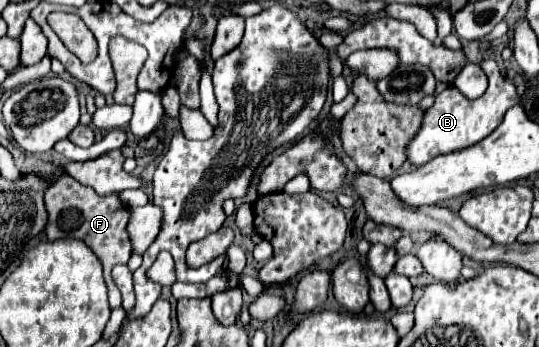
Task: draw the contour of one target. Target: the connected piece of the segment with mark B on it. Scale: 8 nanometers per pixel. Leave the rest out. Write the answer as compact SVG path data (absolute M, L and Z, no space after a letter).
M483 59L480 66L490 81L486 93L478 99L466 99L458 89L444 89L440 95L436 95L436 103L424 113L422 129L418 131L416 139L410 141L410 147L408 147L410 163L424 165L438 155L466 149L466 147L482 141L484 137L490 135L490 127L498 127L502 123L504 113L510 107L514 107L516 103L520 103L516 87L500 73L496 61Z

